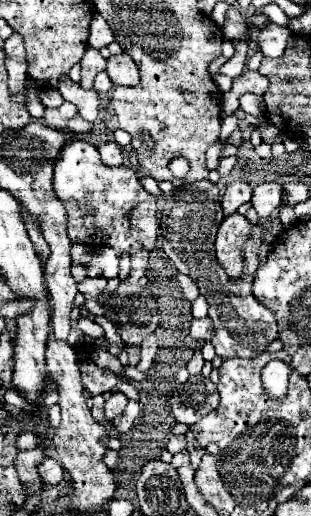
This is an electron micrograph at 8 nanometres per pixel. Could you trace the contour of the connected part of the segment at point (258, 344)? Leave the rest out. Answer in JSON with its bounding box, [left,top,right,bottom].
[180,256,278,360]

